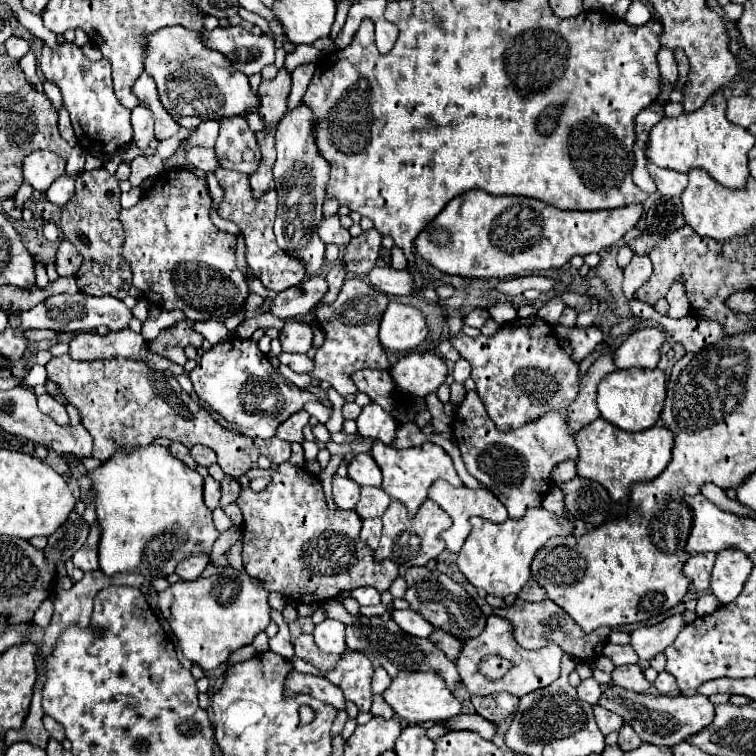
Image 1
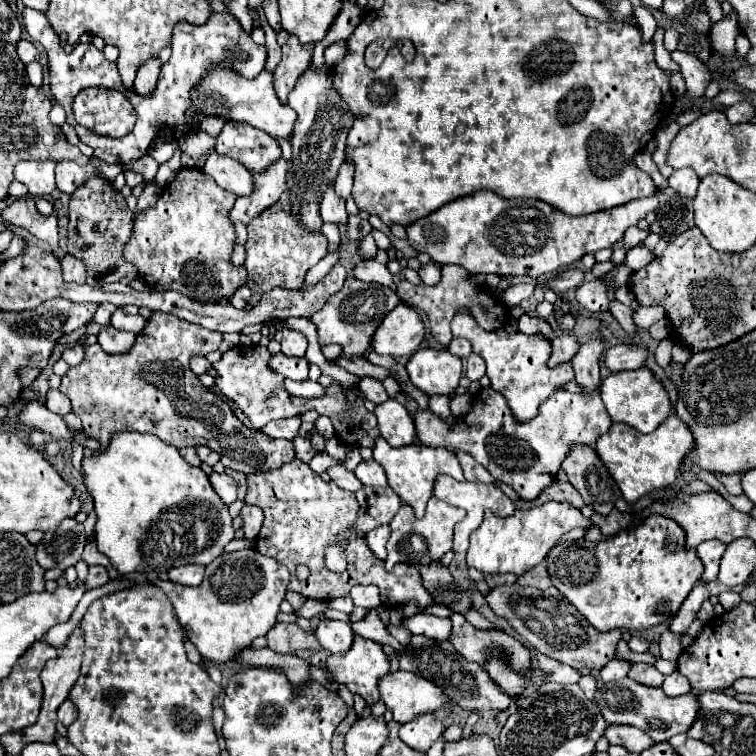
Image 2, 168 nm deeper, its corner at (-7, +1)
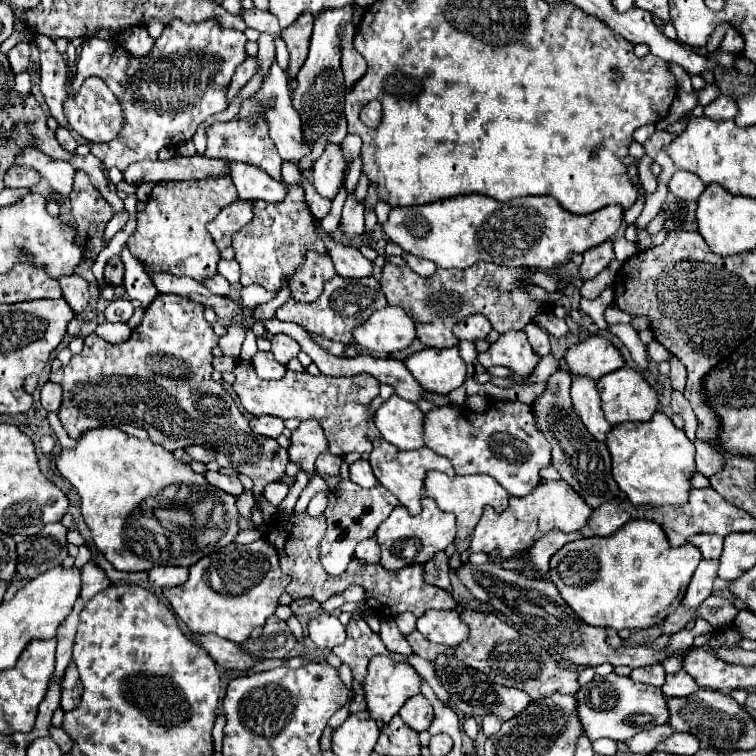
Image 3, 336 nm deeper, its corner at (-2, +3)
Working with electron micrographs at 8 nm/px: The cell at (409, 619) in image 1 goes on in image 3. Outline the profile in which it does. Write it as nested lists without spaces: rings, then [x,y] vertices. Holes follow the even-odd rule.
[[[457,609],[425,611],[417,619],[417,631],[431,643],[443,643],[453,647],[469,639],[469,627],[461,621],[461,615]]]

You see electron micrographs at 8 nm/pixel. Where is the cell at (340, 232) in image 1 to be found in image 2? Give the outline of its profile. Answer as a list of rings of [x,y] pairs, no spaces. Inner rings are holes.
[[[328,187],[326,193],[322,195],[320,201],[320,215],[324,223],[334,223],[334,225],[346,225],[348,221],[348,213],[344,207],[344,199],[336,197],[334,187]]]

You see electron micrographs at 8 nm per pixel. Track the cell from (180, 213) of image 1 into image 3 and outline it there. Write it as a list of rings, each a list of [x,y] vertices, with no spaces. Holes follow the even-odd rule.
[[[227,177],[157,183],[145,209],[137,213],[137,229],[129,237],[127,247],[153,273],[187,275],[201,283],[217,273],[217,263],[221,259],[205,225],[219,209],[235,199],[239,199],[239,195]]]

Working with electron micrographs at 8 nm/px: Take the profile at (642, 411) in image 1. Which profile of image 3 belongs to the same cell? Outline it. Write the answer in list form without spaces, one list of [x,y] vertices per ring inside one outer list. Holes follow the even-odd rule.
[[[621,367],[597,379],[601,407],[611,425],[623,421],[647,421],[657,411],[657,393],[631,367]]]

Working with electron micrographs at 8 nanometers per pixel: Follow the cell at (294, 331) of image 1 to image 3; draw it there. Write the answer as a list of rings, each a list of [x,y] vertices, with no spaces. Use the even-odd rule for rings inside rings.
[[[283,333],[273,335],[273,339],[271,339],[271,353],[275,355],[275,359],[279,363],[287,365],[287,361],[293,359],[293,357],[297,357],[299,351],[301,351],[299,343],[295,339],[291,339],[289,335],[283,335]]]

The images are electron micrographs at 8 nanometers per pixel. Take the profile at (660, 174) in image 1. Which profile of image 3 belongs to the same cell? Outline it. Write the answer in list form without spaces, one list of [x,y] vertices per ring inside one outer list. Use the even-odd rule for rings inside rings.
[[[675,171],[669,183],[669,191],[683,201],[699,201],[701,193],[705,191],[705,183],[687,171]]]

